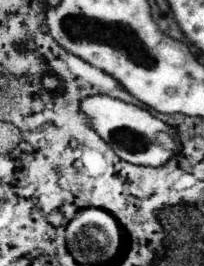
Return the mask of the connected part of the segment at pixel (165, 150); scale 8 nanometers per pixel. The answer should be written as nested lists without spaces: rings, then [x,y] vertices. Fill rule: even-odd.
[[[90,96],[82,100],[82,110],[86,112],[90,126],[106,140],[106,144],[126,162],[138,166],[164,166],[174,154],[180,152],[180,138],[172,126],[164,124],[160,118],[152,116],[146,108],[126,104],[110,96]]]

